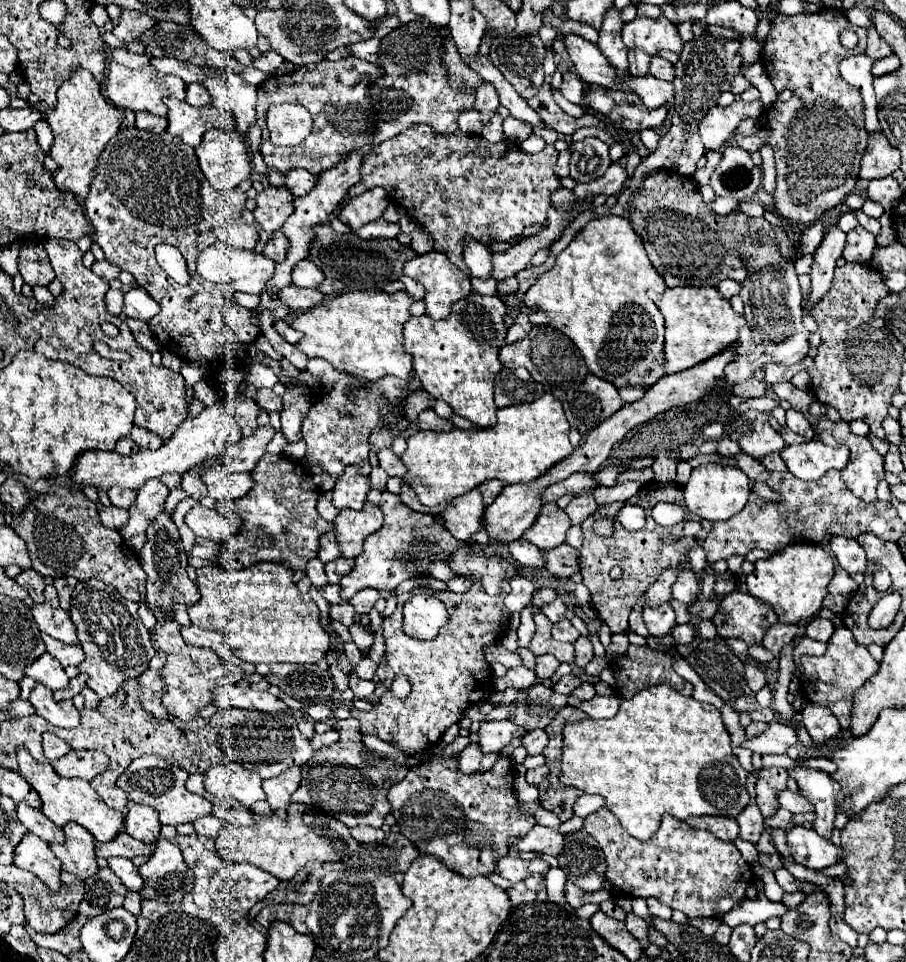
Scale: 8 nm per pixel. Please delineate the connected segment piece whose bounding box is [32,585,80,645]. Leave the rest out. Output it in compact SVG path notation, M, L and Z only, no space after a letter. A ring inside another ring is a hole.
M48 585L44 591L44 597L46 597L46 601L42 605L32 607L34 621L38 623L40 631L66 645L78 645L80 641L76 637L72 619L68 617L66 611L60 609L60 599L56 597L56 587Z

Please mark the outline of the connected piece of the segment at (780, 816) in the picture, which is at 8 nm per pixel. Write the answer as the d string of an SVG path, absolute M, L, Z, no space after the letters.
M778 809L776 815L772 815L770 819L766 819L766 825L770 825L772 829L782 829L782 831L788 831L792 829L796 823L792 821L792 813L788 813L786 809Z

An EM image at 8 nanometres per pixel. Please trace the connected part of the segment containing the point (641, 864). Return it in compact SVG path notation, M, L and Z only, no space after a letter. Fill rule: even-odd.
M600 809L584 819L584 829L598 841L600 849L606 855L608 871L606 877L626 897L656 897L660 903L670 905L672 909L680 909L688 917L720 917L728 913L744 899L746 887L752 883L752 867L742 859L740 851L734 843L724 843L708 831L698 831L688 827L684 821L664 815L660 829L648 841L638 841L626 833L620 821L614 817L612 811Z

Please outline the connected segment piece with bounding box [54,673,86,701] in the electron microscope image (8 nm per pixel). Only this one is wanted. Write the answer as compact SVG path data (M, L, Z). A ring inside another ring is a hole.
M80 673L78 677L70 679L70 683L68 683L68 687L66 687L66 689L62 689L62 691L54 691L54 699L56 699L56 701L70 699L70 697L78 695L78 693L80 693L80 689L82 689L84 685L86 685L86 677Z

